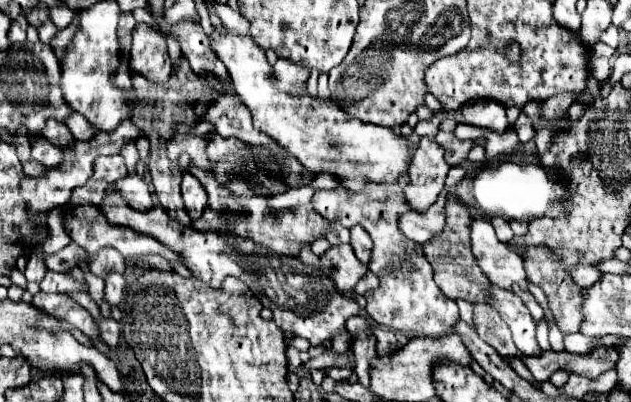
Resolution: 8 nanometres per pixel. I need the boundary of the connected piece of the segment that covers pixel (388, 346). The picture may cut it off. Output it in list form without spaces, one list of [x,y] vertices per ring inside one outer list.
[[[375,325],[375,339],[377,339],[377,353],[385,355],[385,353],[395,353],[395,349],[401,349],[403,345],[407,345],[407,337],[401,333],[393,333],[393,331],[385,331],[383,325]]]

